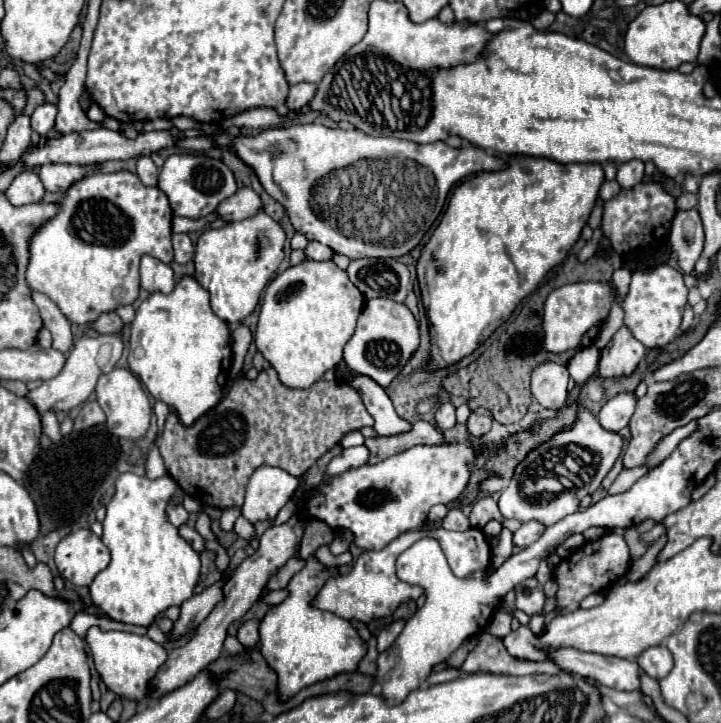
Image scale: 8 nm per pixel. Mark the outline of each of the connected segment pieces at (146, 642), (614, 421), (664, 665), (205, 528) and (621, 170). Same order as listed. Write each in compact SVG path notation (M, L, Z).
M99 626L89 628L85 634L85 640L89 644L95 668L101 674L105 686L123 698L131 698L135 702L145 702L147 680L153 678L157 668L167 660L165 648L161 644L153 642L149 636L137 636L137 634L119 632L119 630L105 632Z
M633 392L617 394L603 404L597 418L603 428L609 428L611 432L619 432L621 428L625 428L629 424L631 416L635 412L635 404L637 404L637 398Z
M653 646L653 648L647 648L637 658L637 664L651 678L661 680L661 676L665 676L665 672L669 672L669 668L673 668L673 656L665 646Z
M199 512L195 530L197 530L205 540L215 540L215 534L211 532L211 520L209 520L209 516L207 516L205 512Z
M631 160L629 164L621 164L617 168L617 182L621 188L633 188L643 180L643 164L641 160Z

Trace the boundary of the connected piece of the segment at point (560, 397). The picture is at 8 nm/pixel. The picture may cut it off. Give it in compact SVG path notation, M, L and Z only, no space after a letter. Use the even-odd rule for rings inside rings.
M545 362L533 370L531 392L541 406L565 404L567 380L569 380L569 372L565 366Z

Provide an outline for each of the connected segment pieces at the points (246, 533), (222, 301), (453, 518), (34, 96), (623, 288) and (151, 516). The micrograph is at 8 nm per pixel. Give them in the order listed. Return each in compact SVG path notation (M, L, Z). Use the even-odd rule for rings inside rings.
M239 516L237 520L235 520L235 526L233 526L233 530L241 536L241 538L245 538L245 540L251 540L251 546L255 546L257 548L257 540L255 540L255 530L253 530L253 526L251 526L251 522L249 520L245 520L243 516Z
M263 210L247 220L229 222L221 228L211 228L201 234L195 246L193 260L195 278L203 288L211 292L211 308L221 320L235 324L255 310L261 292L275 276L281 260L285 258L285 240L287 234L283 226L267 216Z
M451 508L447 512L447 516L443 518L443 528L445 530L467 530L467 528L471 528L471 524L461 508Z
M25 88L27 92L27 104L25 104L25 114L31 116L33 110L41 104L45 104L45 94L39 88Z
M617 268L617 270L613 272L613 282L615 282L615 286L619 288L619 302L621 302L621 298L623 298L625 292L627 292L629 280L631 280L631 272L629 272L627 268Z
M125 472L115 480L115 494L107 504L107 516L103 520L103 544L111 552L111 562L105 570L101 570L89 586L91 600L105 612L109 618L133 624L133 626L149 626L153 620L165 612L169 606L181 606L185 600L193 596L193 588L199 580L199 554L179 536L179 530L167 518L167 504L175 492L177 484L171 476L163 476L157 480L149 480L145 476Z

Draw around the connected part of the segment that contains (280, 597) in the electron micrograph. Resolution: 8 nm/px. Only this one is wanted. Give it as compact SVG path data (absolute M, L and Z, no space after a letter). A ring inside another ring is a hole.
M287 589L272 591L265 596L261 596L259 600L269 604L270 606L276 606L280 604L288 595Z

